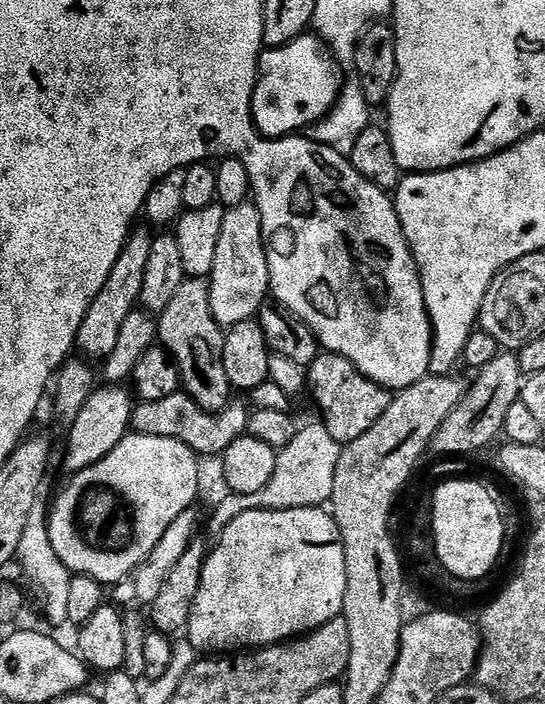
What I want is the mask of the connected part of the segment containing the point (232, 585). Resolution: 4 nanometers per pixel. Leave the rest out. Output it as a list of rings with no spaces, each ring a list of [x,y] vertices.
[[[315,507],[244,513],[240,517],[234,517],[233,521],[226,526],[225,532],[215,541],[214,547],[209,551],[207,559],[204,561],[202,582],[198,586],[198,598],[194,598],[194,606],[190,610],[186,639],[200,654],[232,654],[237,650],[255,650],[274,644],[282,644],[310,633],[326,622],[330,622],[335,616],[341,615],[344,610],[345,598],[346,554],[344,553],[344,543],[340,541],[340,531],[334,522],[331,511],[325,510],[323,507]]]

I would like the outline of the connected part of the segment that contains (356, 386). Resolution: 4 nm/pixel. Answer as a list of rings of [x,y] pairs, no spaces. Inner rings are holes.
[[[322,350],[314,358],[314,362],[308,365],[306,371],[306,388],[309,393],[312,391],[312,400],[316,403],[317,410],[320,411],[319,419],[328,428],[331,437],[340,445],[354,442],[354,438],[362,438],[362,434],[366,434],[366,430],[370,430],[370,426],[374,426],[374,422],[378,422],[378,418],[382,418],[382,414],[386,414],[386,406],[390,406],[392,401],[393,393],[389,389],[366,378],[354,366],[354,362],[333,352]]]

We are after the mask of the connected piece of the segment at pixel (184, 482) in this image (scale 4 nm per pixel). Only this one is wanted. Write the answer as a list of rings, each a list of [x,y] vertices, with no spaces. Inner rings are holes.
[[[129,434],[106,458],[81,472],[67,477],[68,485],[55,493],[48,513],[50,543],[68,571],[78,576],[89,576],[105,586],[114,586],[130,570],[134,570],[150,555],[154,546],[170,530],[170,522],[178,514],[193,507],[200,492],[200,464],[196,453],[180,440]]]

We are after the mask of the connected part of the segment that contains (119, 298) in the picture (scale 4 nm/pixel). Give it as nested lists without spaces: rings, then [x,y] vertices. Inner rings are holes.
[[[135,229],[128,237],[124,250],[118,256],[110,276],[99,291],[98,297],[90,304],[86,318],[76,335],[77,349],[89,359],[102,360],[114,350],[115,341],[118,339],[119,327],[126,322],[126,316],[139,305],[143,285],[143,275],[146,272],[147,259],[150,258],[150,246],[153,235],[144,230]]]

